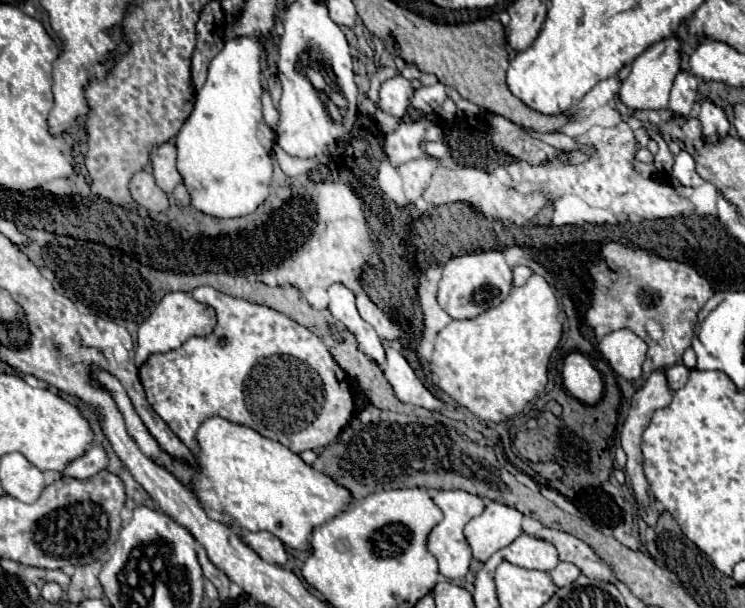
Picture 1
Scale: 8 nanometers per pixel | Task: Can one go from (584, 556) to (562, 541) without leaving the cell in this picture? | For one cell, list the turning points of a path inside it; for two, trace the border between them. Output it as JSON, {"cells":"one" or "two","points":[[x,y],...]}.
{"cells":"one","points":[[576,553]]}

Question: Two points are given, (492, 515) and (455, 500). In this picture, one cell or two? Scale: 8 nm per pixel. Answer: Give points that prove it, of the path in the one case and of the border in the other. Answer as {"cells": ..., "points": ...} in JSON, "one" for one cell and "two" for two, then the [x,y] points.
{"cells":"two","points":[[475,562],[471,546],[469,546],[469,542],[465,538],[464,529],[475,516],[483,513],[486,506],[485,500]]}

